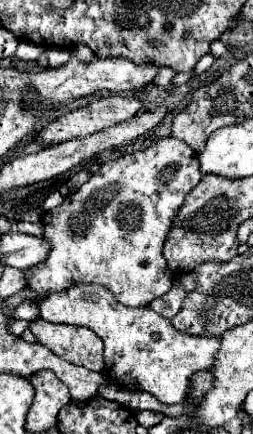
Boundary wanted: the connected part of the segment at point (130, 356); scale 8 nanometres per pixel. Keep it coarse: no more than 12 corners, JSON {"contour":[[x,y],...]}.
{"contour":[[100,285],[38,305],[48,323],[92,329],[104,373],[166,405],[212,367],[220,337],[184,335]]}

